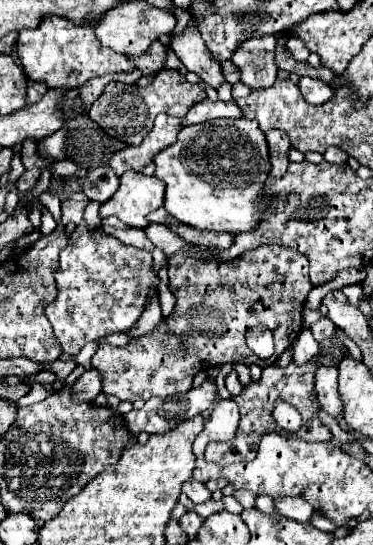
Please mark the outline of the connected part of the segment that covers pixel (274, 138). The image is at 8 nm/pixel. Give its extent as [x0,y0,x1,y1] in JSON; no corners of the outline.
[266,129,290,177]

